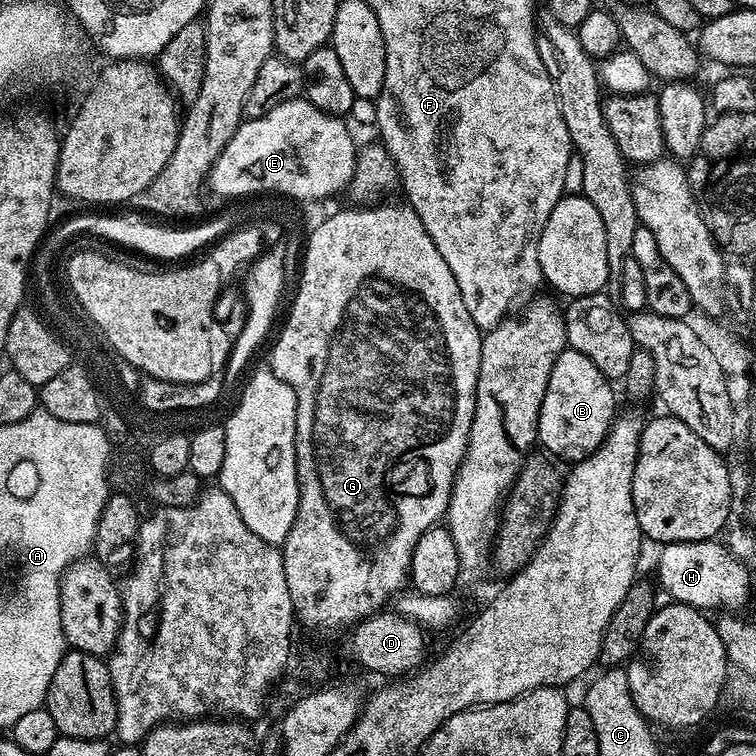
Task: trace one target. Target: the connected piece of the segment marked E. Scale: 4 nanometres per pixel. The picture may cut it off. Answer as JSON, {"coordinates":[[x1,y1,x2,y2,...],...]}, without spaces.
{"coordinates":[[307,98,287,100,262,118,244,120,214,162,210,188,220,196,234,196,230,198,279,194,296,202,343,193,352,181,358,151,344,123,341,117,318,110]]}

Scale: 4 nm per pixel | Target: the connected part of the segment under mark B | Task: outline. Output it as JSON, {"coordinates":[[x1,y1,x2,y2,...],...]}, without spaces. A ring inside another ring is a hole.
{"coordinates":[[563,352,554,362,554,370,550,370,550,382,546,382,546,398,542,398,542,414,536,427,539,443,544,443,543,451,553,457,561,456,567,462,584,460,594,454,618,416,612,388,602,370,586,354]]}

